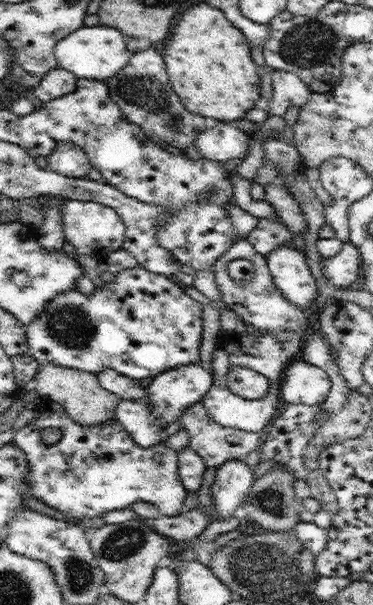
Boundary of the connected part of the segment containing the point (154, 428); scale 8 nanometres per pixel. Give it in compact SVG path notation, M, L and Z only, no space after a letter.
M183 364L172 368L167 373L161 373L152 378L152 382L145 389L149 394L149 402L133 402L121 400L117 406L116 420L123 429L133 438L133 442L141 448L151 448L161 443L161 431L180 416L185 409L203 401L212 387L214 376L207 372L200 364Z

